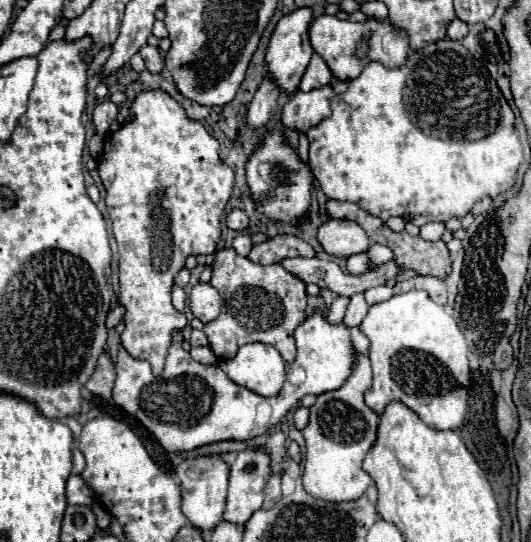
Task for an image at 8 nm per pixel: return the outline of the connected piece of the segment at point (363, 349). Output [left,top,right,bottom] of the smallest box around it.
[352,326,370,356]

